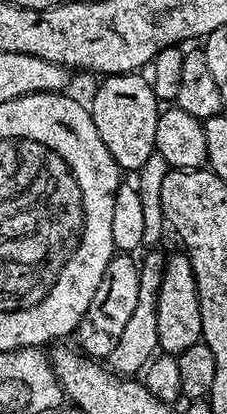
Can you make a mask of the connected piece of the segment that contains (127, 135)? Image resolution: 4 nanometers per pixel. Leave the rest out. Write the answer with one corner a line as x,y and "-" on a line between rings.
140,72
107,75
90,101
94,128
98,128
102,144
110,148
110,156
114,156
124,172
139,172
142,164
156,153
156,129
162,106
152,91
151,81
144,76

